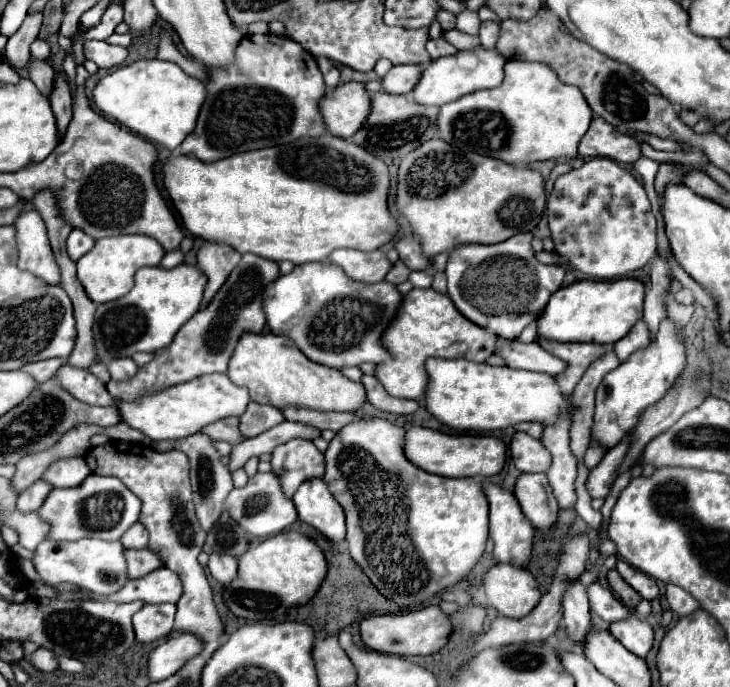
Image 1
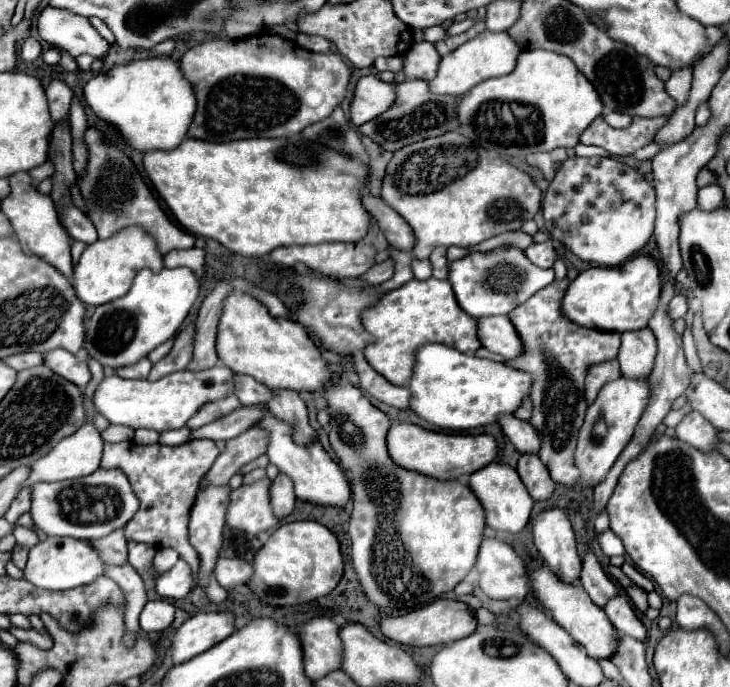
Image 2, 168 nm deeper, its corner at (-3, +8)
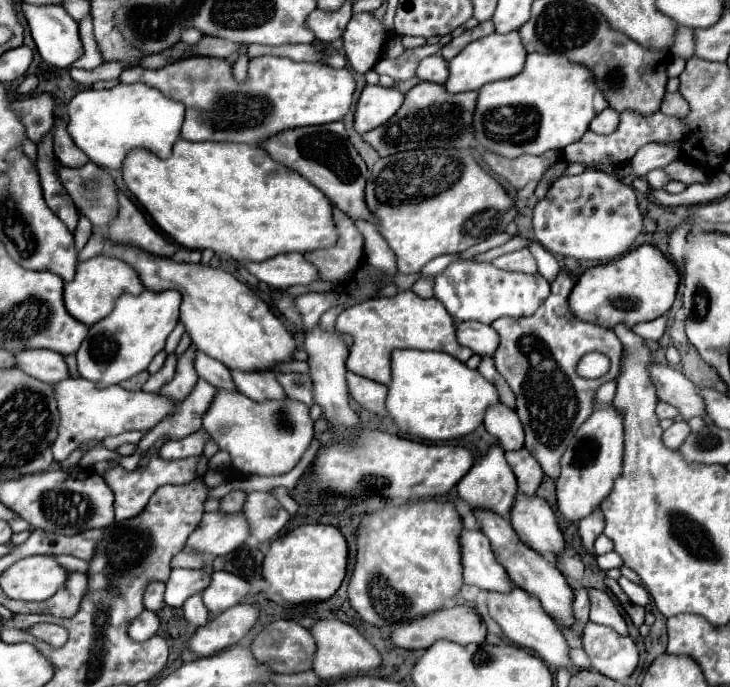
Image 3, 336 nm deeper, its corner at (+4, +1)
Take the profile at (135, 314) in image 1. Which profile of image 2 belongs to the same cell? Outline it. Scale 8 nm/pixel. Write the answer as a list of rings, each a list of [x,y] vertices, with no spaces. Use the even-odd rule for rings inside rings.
[[[141,269],[135,275],[133,287],[127,295],[99,305],[87,325],[85,349],[93,355],[101,365],[109,365],[113,369],[125,367],[129,363],[137,363],[157,345],[175,337],[189,309],[199,297],[199,277],[187,269],[161,269],[153,273],[151,269]]]

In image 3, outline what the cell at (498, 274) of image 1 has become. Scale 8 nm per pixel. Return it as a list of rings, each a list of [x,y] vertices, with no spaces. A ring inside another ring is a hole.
[[[474,260],[454,262],[444,272],[434,276],[434,296],[444,304],[454,322],[478,320],[490,324],[494,322],[494,318],[502,316],[510,318],[530,316],[540,308],[548,294],[550,284],[540,274],[502,272],[492,264],[478,264]]]

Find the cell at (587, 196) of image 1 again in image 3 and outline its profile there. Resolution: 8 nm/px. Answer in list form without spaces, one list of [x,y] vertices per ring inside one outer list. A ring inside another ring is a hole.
[[[582,172],[578,176],[562,176],[548,188],[546,198],[540,200],[534,208],[536,240],[552,254],[570,256],[578,260],[610,262],[630,250],[640,230],[642,230],[642,212],[638,208],[634,188],[624,182],[614,180],[606,172]]]

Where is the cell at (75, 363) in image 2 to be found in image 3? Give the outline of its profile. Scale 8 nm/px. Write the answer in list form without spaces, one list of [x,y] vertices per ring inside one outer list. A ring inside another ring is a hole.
[[[22,350],[14,354],[14,360],[16,360],[16,368],[48,384],[60,382],[62,378],[70,376],[64,356],[54,350]]]

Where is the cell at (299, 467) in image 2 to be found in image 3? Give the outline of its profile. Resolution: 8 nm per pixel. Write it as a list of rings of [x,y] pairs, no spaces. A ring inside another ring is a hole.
[[[218,388],[210,408],[202,416],[202,428],[214,438],[220,450],[230,454],[234,468],[244,474],[276,476],[290,472],[310,446],[314,436],[314,420],[304,402],[292,398],[254,402],[238,390]]]

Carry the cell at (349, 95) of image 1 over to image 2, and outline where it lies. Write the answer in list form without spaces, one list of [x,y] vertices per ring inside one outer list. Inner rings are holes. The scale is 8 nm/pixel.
[[[361,77],[355,85],[351,99],[351,123],[363,125],[369,119],[375,119],[395,101],[395,89],[391,83],[381,81],[379,77]]]

